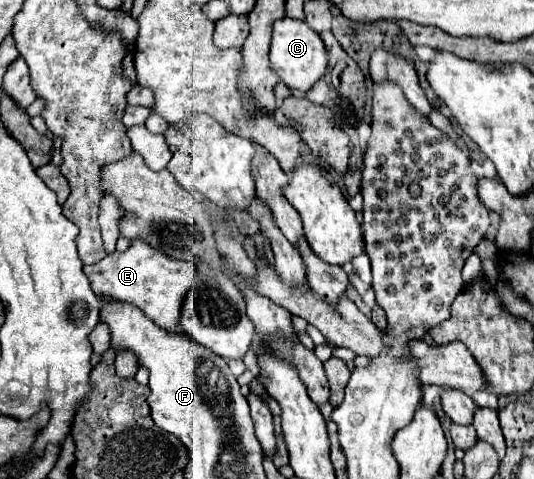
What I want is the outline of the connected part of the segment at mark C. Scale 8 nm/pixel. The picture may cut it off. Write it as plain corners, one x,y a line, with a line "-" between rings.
283,17
273,25
273,39
271,39
271,69
277,77
295,91
307,93
327,71
327,51
321,37
305,23
297,19

